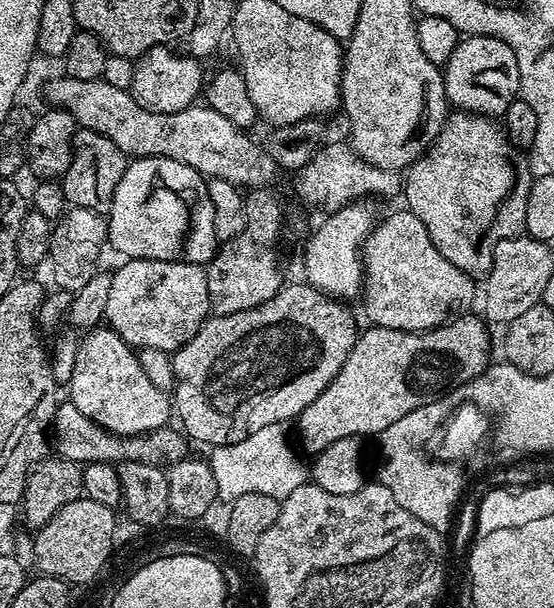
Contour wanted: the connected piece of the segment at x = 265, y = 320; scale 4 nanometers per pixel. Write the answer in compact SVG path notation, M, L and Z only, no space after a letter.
M299 281L291 287L283 286L276 297L264 301L264 305L256 305L256 309L231 315L211 314L202 328L172 355L172 407L176 419L182 422L181 430L191 440L207 443L207 448L213 449L244 441L256 429L273 423L282 425L287 422L285 419L297 420L300 412L328 389L344 361L348 361L348 353L352 353L360 331L354 328L354 319L346 307L349 306Z

